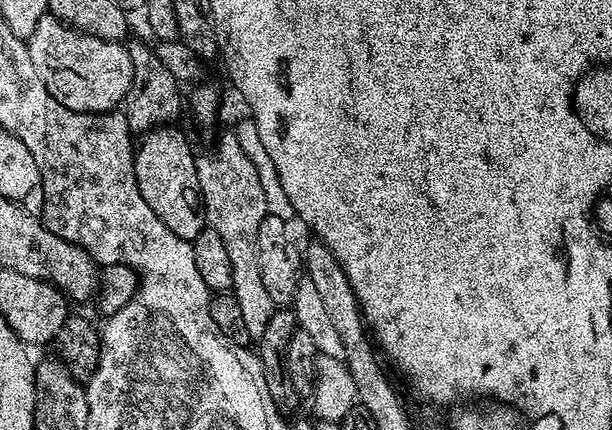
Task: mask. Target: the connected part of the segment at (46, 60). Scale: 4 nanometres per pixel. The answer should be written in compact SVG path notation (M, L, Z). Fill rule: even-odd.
M51 14L40 19L26 43L34 70L42 74L46 90L62 106L75 112L111 112L123 105L132 81L132 59L123 43L89 36Z

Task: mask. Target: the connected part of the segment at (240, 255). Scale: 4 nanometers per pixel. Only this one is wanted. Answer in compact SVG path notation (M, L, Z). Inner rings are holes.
M235 131L224 132L216 140L216 148L208 153L197 155L198 182L202 186L204 195L204 218L207 227L218 230L223 244L230 257L230 270L232 271L232 295L238 298L238 306L242 310L242 318L246 321L246 330L250 330L253 341L260 341L262 334L266 331L266 324L278 311L278 305L270 298L270 290L266 290L266 282L262 282L262 269L258 267L258 230L264 219L269 216L266 204L265 191L258 178L258 170L254 168L253 162L243 153L242 146L236 137Z

